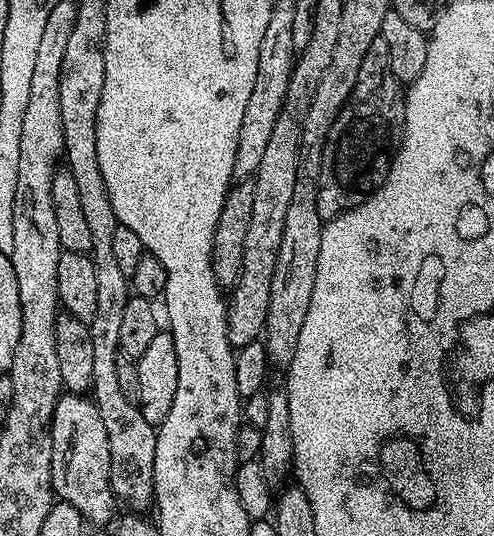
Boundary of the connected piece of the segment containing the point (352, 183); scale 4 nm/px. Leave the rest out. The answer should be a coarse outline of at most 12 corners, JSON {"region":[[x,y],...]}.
{"region":[[386,42],[369,46],[323,147],[325,222],[382,186],[404,126]]}

